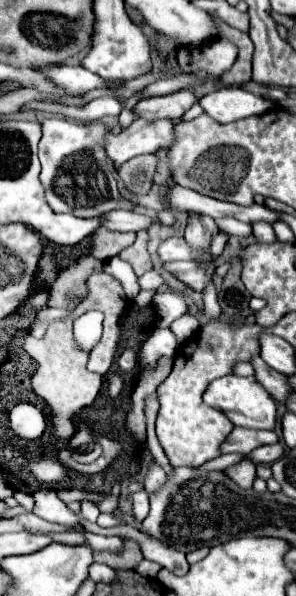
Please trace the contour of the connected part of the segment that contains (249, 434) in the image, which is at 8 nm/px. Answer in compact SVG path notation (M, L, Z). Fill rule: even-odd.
M234 427L220 449L222 449L222 453L241 451L242 455L249 455L256 447L270 445L270 443L276 443L276 441L278 441L278 437L276 437L274 431L258 431L258 429Z

